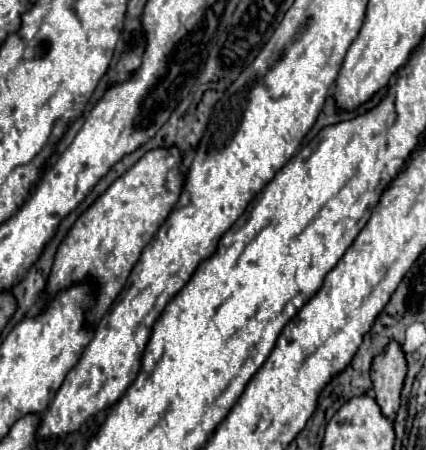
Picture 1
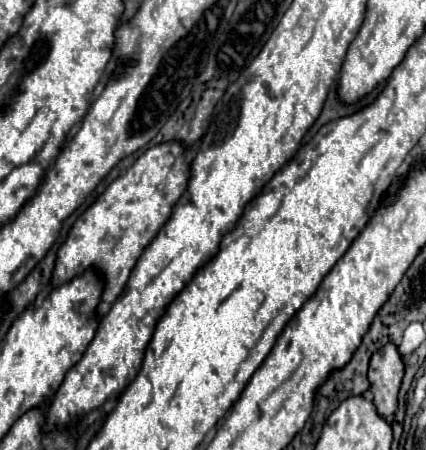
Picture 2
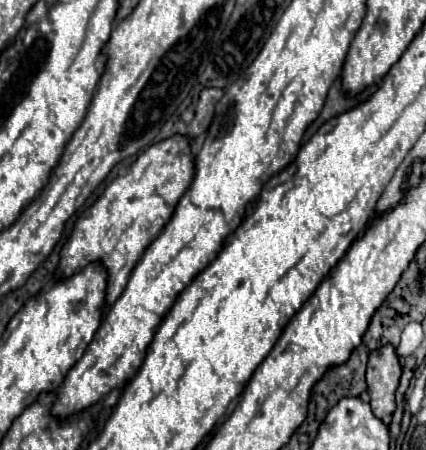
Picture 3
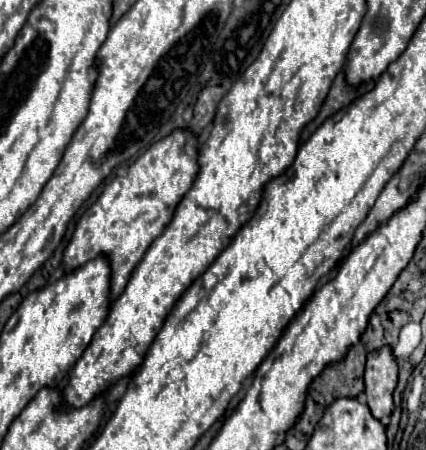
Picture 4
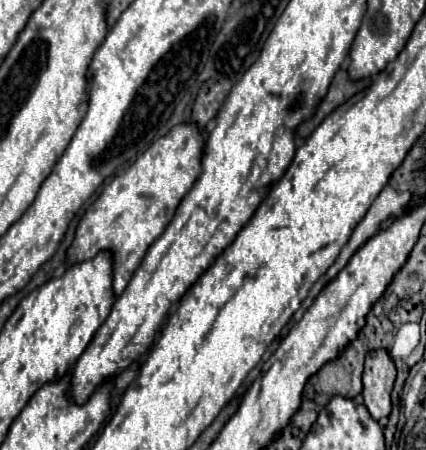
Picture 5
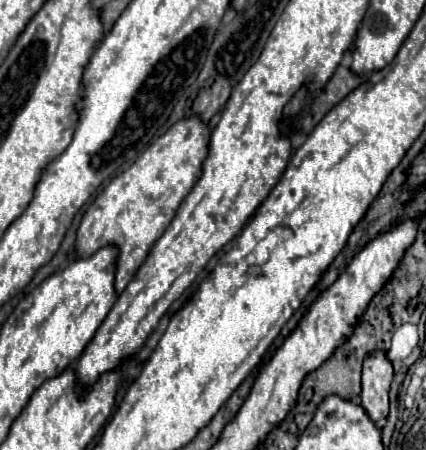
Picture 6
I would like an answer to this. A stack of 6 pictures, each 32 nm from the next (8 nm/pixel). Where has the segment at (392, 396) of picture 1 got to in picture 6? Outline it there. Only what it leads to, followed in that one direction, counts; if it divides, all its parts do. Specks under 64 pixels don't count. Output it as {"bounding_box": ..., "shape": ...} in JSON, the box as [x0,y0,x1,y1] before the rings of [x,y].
{"bounding_box":[362,350,394,426],"shape":[[[376,350],[366,356],[364,370],[362,370],[362,406],[368,416],[378,424],[384,426],[388,410],[390,410],[390,384],[394,378],[392,362],[388,360],[386,352]]]}

